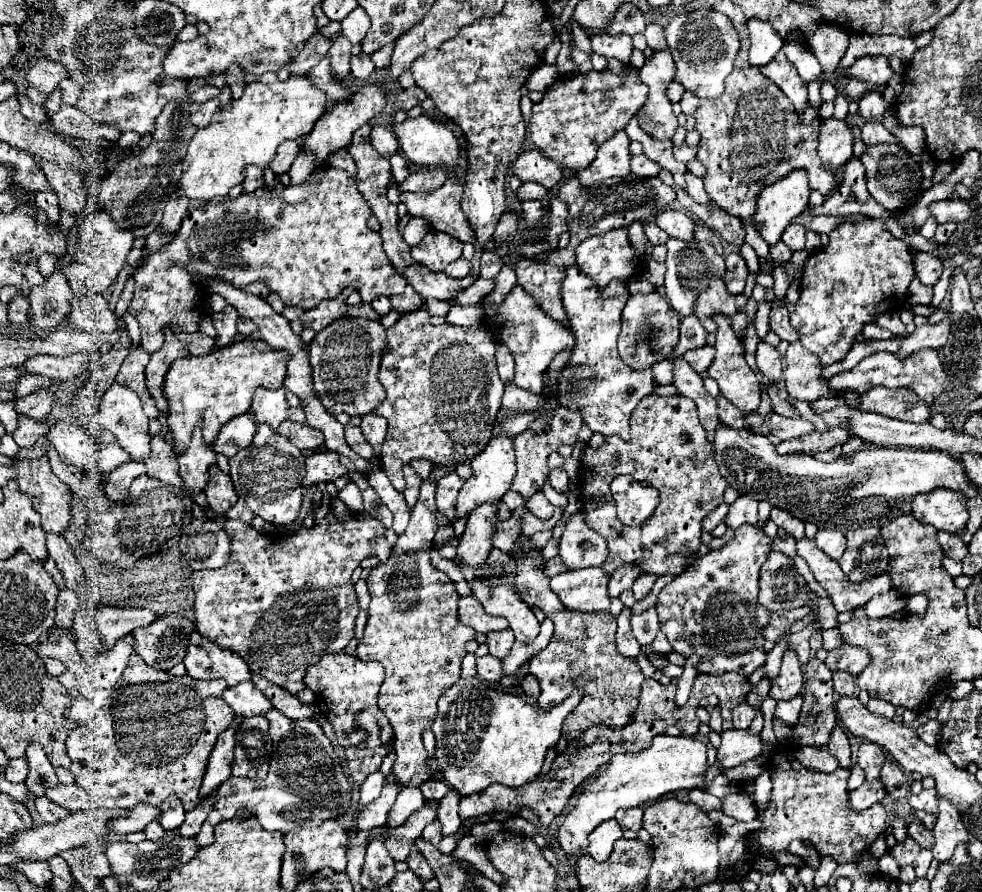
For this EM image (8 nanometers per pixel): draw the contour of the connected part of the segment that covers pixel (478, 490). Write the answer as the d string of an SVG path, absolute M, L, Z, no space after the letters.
M498 433L496 437L492 437L492 443L488 443L488 447L476 455L472 459L472 477L464 483L458 501L456 501L456 519L468 517L476 507L484 505L484 503L498 503L502 501L504 493L510 489L516 467L514 467L514 441L510 435L506 433Z

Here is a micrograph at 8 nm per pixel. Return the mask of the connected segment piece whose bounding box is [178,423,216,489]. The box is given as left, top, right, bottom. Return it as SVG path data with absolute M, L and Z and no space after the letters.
M196 423L188 449L178 457L180 477L190 489L204 489L208 483L208 467L216 463L216 451L202 437L202 427Z

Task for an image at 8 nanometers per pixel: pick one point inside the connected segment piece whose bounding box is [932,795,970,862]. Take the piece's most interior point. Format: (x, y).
(948, 831)

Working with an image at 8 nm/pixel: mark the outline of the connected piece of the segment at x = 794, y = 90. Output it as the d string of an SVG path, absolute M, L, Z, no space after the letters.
M780 51L768 65L760 67L760 73L768 77L772 83L776 83L776 87L782 89L782 93L794 103L798 115L804 113L808 101L808 93L806 93L808 83L802 81L796 67L786 59L784 51Z

